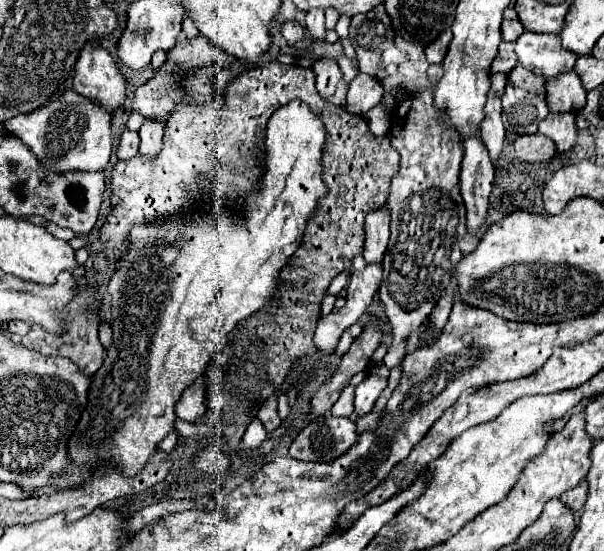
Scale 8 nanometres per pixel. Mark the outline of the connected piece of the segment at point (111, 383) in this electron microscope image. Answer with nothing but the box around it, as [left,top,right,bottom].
[69,100,327,476]

